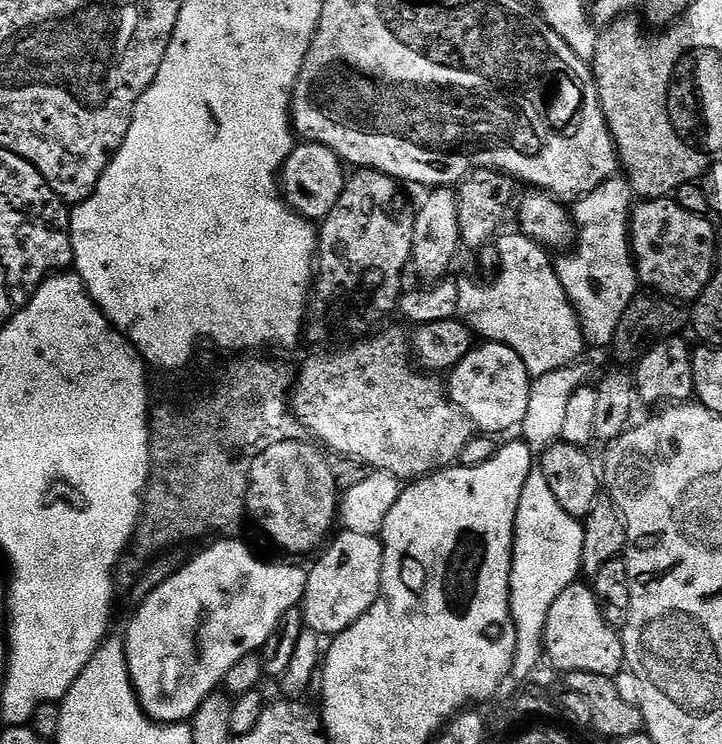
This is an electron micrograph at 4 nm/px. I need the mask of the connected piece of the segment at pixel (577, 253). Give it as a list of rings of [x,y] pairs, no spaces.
[[[615,176],[602,186],[598,186],[590,194],[580,197],[573,203],[570,218],[573,225],[580,227],[578,238],[574,240],[574,254],[556,260],[554,267],[556,277],[573,307],[584,342],[589,346],[609,347],[618,327],[618,321],[624,310],[637,295],[638,281],[634,261],[631,257],[631,243],[628,234],[630,211],[634,206],[634,193],[625,179]]]

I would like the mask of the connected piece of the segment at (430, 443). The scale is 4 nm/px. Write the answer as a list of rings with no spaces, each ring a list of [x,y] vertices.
[[[384,331],[357,339],[353,348],[344,348],[329,356],[310,357],[300,376],[298,372],[295,377],[290,411],[296,417],[297,425],[303,431],[305,428],[313,436],[309,437],[329,453],[337,452],[345,461],[367,466],[385,476],[394,476],[401,482],[411,482],[453,467],[459,461],[462,446],[472,439],[474,429],[464,413],[454,407],[445,385],[441,381],[439,384],[435,375],[425,374],[414,367],[406,336]]]

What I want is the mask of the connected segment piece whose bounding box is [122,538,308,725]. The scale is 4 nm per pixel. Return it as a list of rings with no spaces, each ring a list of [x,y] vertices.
[[[236,538],[221,539],[221,544],[216,544],[213,548],[198,553],[185,568],[177,567],[169,580],[162,582],[154,591],[143,597],[141,604],[144,605],[137,610],[136,617],[133,618],[132,625],[128,628],[128,637],[123,637],[124,662],[128,665],[128,679],[131,681],[136,699],[140,703],[140,709],[149,720],[159,725],[183,724],[191,721],[193,714],[198,710],[198,706],[202,706],[205,698],[213,695],[223,685],[226,674],[230,674],[230,666],[242,662],[242,658],[259,653],[271,632],[285,619],[283,616],[295,604],[297,607],[303,601],[304,591],[308,585],[308,572],[305,569],[295,568],[292,564],[267,564],[266,561],[251,556],[247,546],[239,544],[238,540]]]

